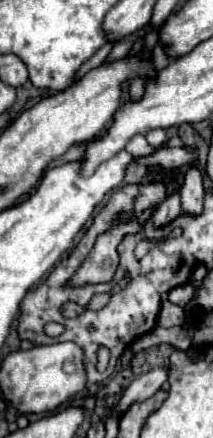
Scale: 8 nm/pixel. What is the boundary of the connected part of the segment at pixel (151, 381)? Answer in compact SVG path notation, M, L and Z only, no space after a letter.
M153 368L153 370L149 370L147 374L141 374L139 378L135 378L135 380L123 390L121 398L117 400L117 414L121 416L123 412L129 410L131 404L143 402L143 400L151 398L151 396L161 388L161 384L167 380L167 374L169 374L167 368Z

